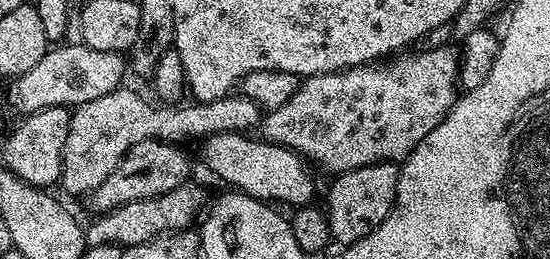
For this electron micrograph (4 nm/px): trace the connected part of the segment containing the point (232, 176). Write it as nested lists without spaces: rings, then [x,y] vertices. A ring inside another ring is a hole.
[[[232,131],[220,132],[219,134],[208,135],[205,138],[201,139],[200,146],[202,146],[202,162],[219,178],[222,182],[227,182],[227,187],[233,188],[235,191],[247,194],[253,198],[258,198],[260,201],[267,204],[279,204],[278,202],[283,202],[284,205],[290,206],[289,208],[297,208],[300,206],[309,206],[315,201],[314,199],[314,174],[315,171],[311,169],[308,165],[307,159],[303,158],[301,154],[295,152],[295,150],[289,150],[287,146],[277,146],[275,142],[267,142],[261,140],[259,137],[250,138],[254,136],[247,136],[245,133],[234,133]]]

